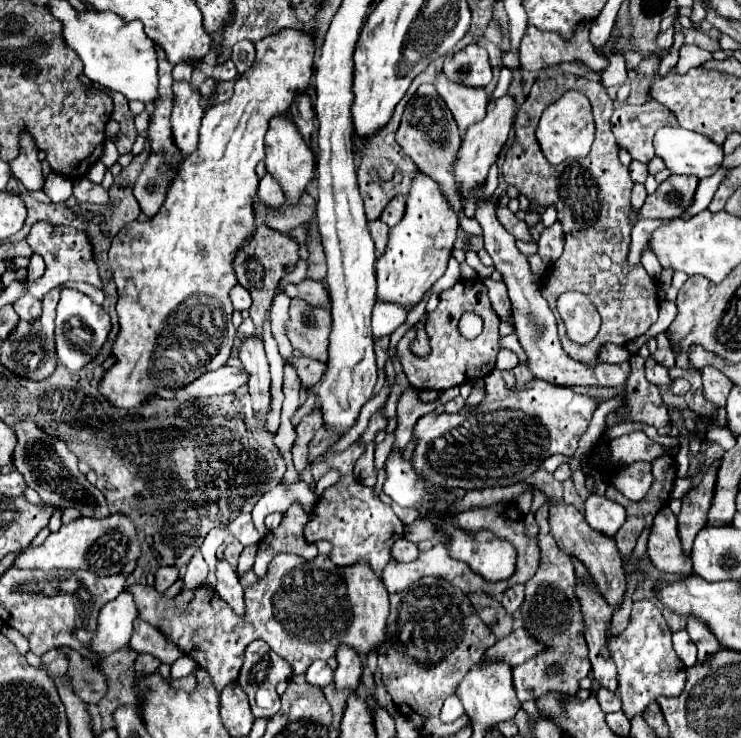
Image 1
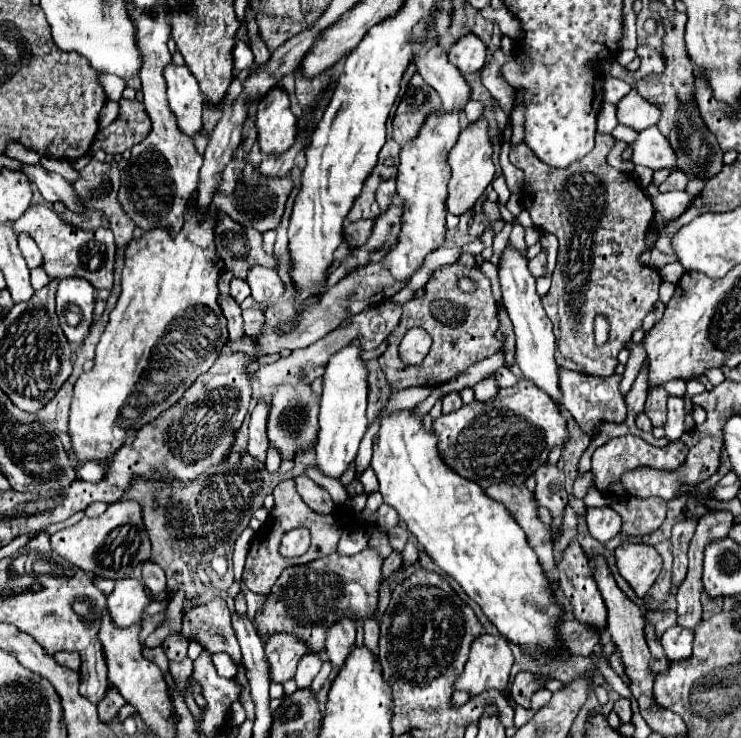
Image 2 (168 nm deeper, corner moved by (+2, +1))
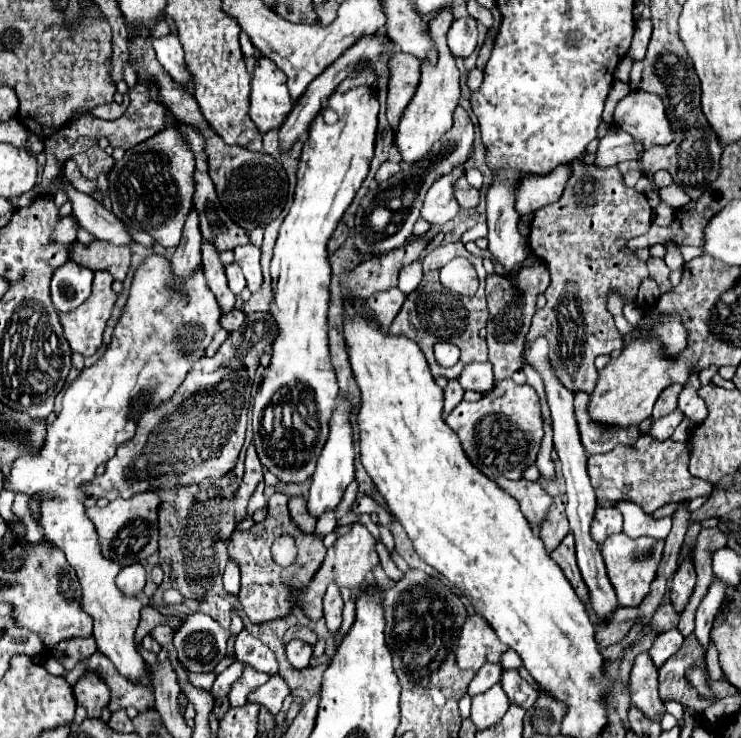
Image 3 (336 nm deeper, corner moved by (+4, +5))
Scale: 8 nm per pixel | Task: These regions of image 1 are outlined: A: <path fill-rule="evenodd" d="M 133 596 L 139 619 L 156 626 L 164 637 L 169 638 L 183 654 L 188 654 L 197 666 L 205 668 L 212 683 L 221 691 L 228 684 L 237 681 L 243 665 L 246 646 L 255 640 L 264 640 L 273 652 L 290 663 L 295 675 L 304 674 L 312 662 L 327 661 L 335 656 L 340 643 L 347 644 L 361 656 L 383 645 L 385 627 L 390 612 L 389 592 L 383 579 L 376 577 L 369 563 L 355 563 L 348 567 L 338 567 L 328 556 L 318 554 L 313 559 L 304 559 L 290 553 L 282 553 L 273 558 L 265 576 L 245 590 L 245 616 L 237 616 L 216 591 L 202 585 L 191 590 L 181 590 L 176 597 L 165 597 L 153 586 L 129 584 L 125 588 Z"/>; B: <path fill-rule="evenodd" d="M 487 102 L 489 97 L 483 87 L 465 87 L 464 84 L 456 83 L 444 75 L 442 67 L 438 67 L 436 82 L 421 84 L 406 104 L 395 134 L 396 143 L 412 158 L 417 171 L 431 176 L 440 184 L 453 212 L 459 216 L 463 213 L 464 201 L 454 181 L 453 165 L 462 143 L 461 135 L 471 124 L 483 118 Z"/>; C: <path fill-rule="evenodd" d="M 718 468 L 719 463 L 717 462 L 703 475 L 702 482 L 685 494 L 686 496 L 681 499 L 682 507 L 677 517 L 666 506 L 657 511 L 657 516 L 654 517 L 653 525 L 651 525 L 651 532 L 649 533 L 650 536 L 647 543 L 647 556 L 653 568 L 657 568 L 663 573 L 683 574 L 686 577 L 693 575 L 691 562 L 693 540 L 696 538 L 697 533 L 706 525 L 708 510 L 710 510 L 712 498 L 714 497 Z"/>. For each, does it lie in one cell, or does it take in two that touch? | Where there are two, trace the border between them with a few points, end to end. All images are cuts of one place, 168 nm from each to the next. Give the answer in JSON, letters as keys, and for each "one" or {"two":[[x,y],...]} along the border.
{"A":"one","B":{"two":[[434,83],[433,85],[451,113],[460,135]]},"C":{"two":[[677,517],[676,529],[682,552],[690,557]]}}

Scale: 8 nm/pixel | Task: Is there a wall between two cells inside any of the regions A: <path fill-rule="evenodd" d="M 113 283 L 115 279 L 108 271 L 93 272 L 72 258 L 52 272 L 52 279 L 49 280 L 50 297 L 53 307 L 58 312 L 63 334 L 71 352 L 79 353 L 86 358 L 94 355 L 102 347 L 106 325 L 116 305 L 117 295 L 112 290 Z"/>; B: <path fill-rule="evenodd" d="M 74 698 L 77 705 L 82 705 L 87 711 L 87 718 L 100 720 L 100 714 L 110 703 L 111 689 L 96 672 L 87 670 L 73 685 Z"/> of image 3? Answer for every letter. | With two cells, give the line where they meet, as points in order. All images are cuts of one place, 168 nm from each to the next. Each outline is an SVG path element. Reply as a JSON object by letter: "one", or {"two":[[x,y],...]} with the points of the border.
{"A":{"two":[[95,272],[90,293],[87,297],[72,310],[66,313],[58,312]]},"B":"one"}

